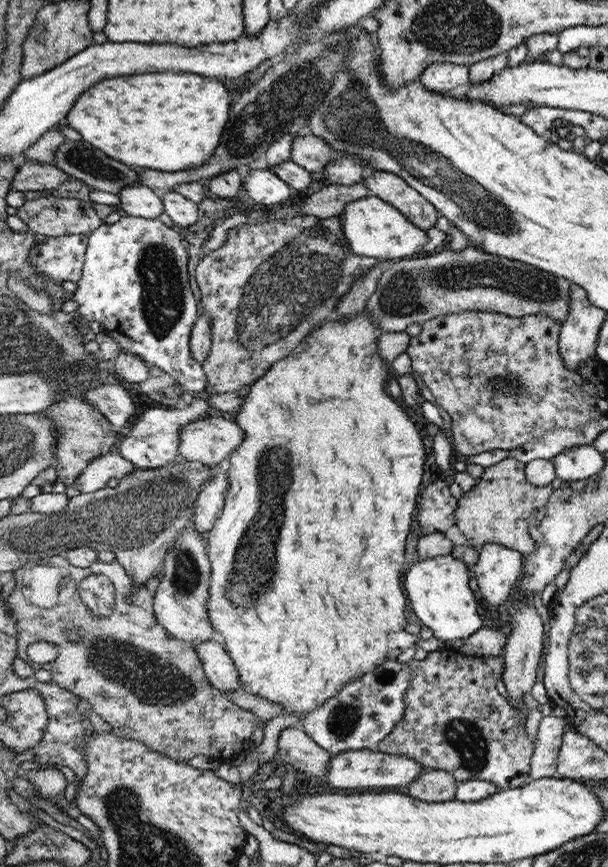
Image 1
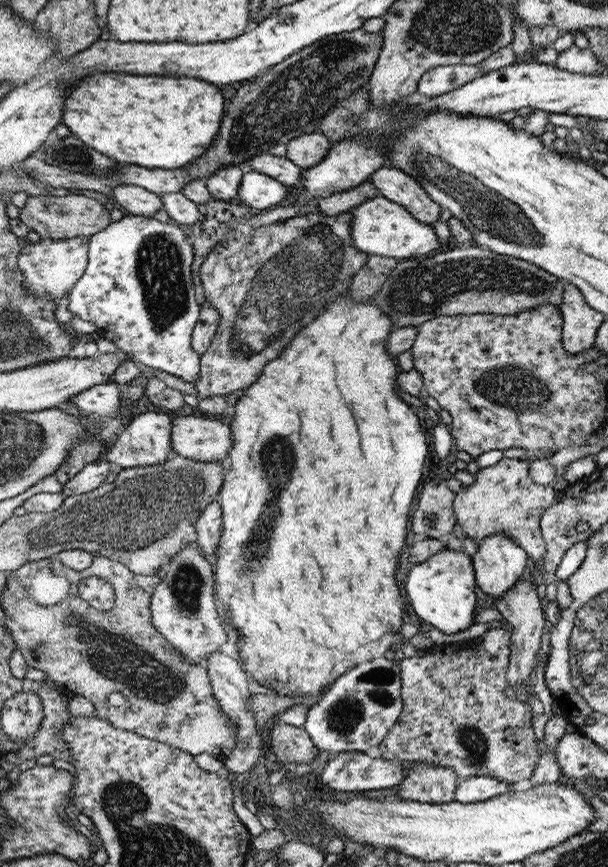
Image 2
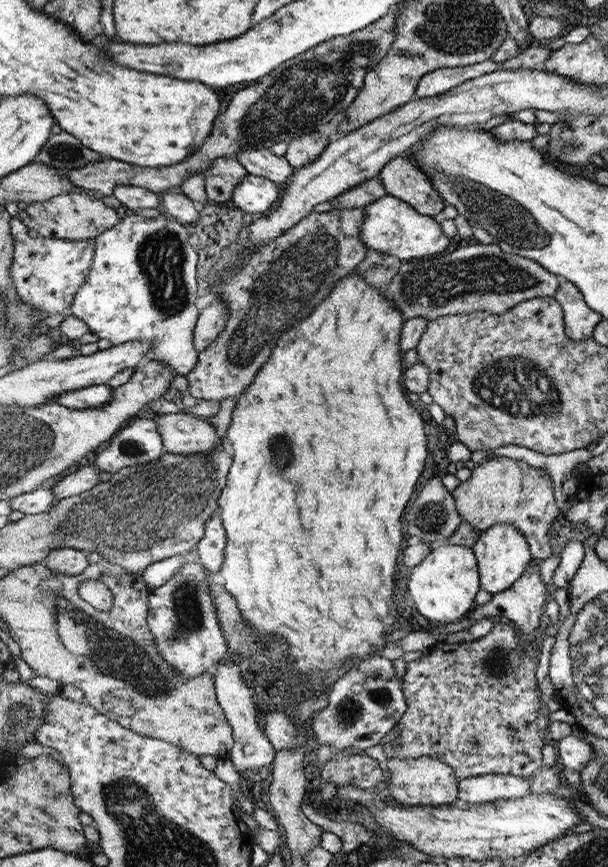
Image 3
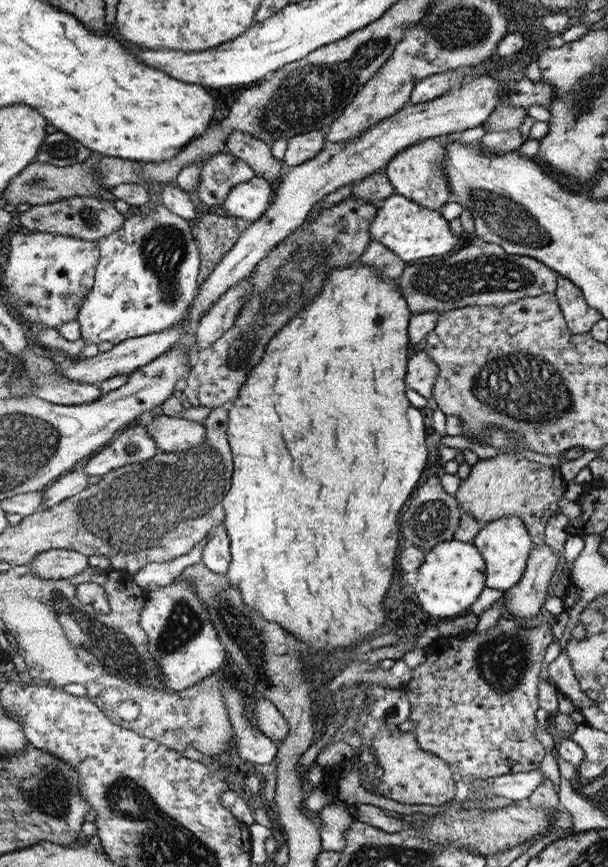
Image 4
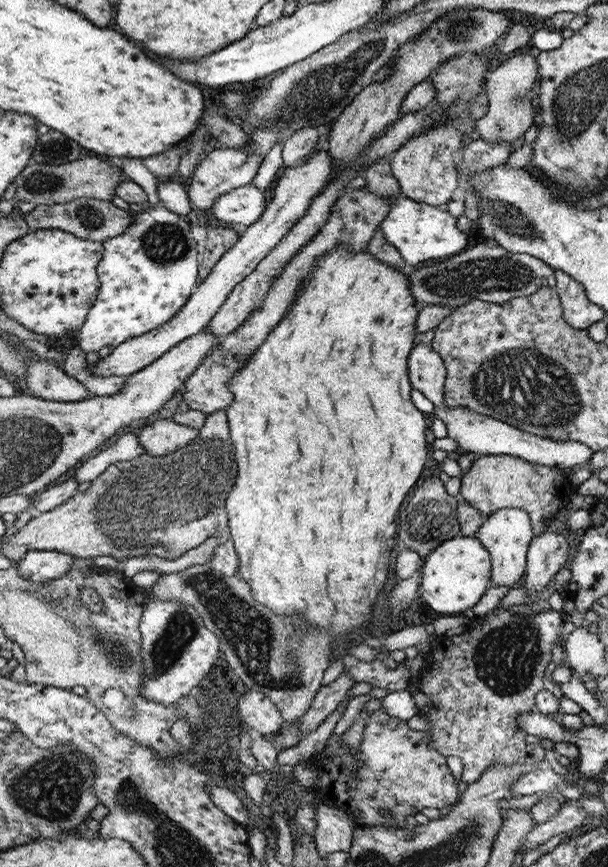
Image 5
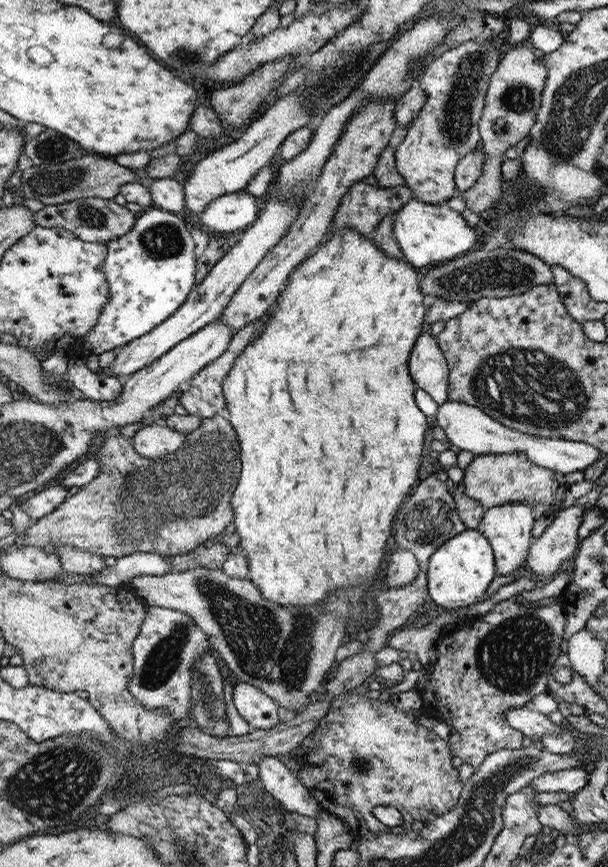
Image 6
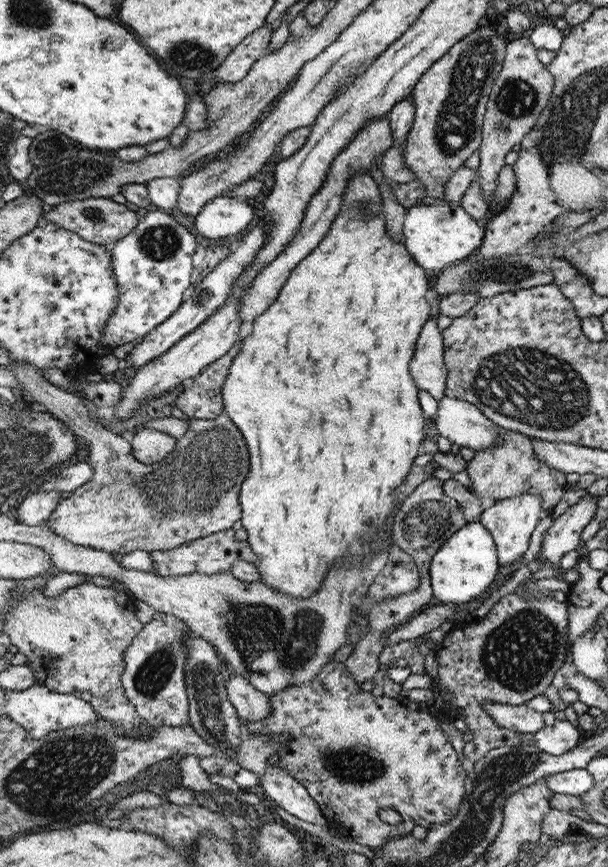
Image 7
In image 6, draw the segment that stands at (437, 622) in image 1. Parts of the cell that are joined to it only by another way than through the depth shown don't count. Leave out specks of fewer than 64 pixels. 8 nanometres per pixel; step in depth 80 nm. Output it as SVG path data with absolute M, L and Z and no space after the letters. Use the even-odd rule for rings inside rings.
M467 530L434 552L428 564L427 587L429 603L436 609L458 610L478 603L478 598L486 592L496 576L494 549L488 538L476 530Z

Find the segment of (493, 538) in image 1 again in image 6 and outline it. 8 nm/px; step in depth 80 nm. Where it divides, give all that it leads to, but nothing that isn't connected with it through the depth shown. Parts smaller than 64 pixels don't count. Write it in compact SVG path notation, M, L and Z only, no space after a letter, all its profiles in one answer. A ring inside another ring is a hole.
M522 451L475 455L463 471L465 472L463 493L480 502L485 510L510 503L526 503L532 505L536 520L547 514L556 514L561 509L563 498L569 489L563 474L542 468Z

